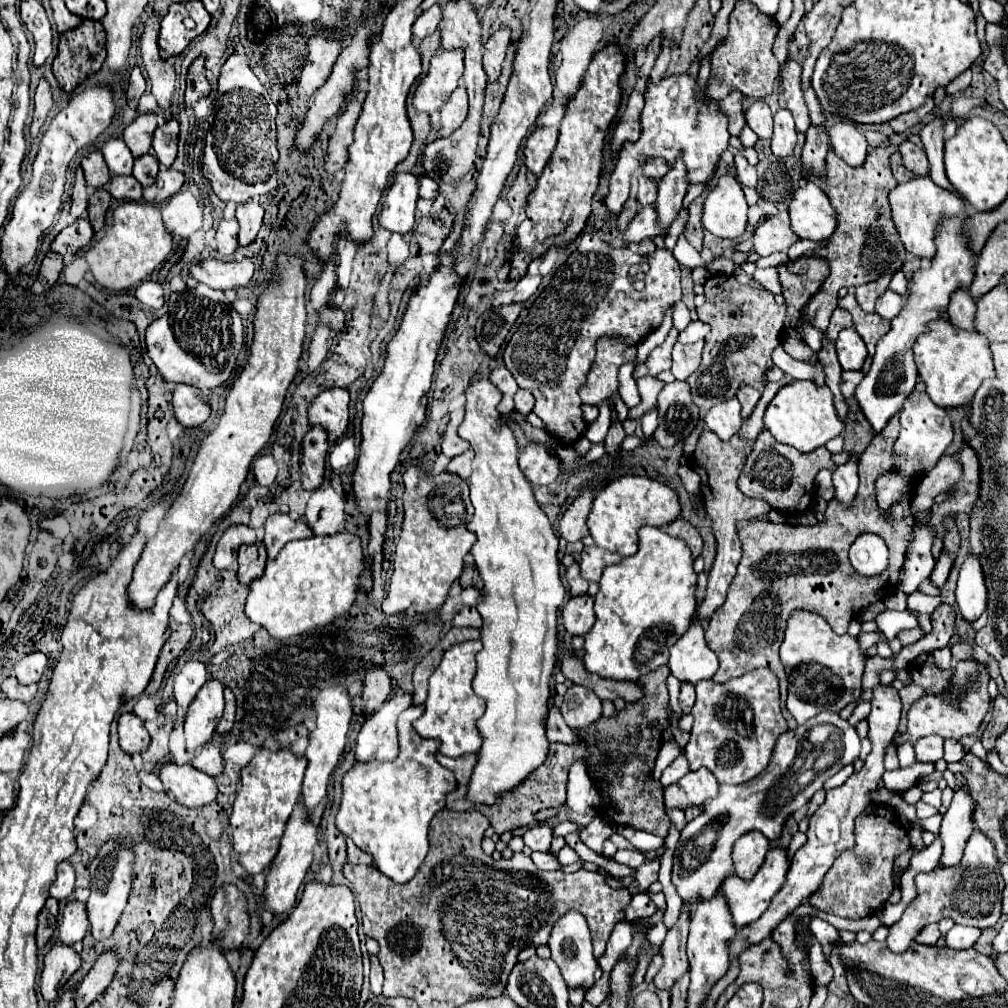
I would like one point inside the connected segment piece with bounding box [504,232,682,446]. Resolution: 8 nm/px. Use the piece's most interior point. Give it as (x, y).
(591, 295)

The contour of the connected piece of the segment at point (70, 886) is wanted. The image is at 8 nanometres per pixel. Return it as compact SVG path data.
M62 862L58 864L56 880L50 886L50 896L54 896L56 900L64 900L72 894L72 890L74 890L74 868L70 866L70 862Z

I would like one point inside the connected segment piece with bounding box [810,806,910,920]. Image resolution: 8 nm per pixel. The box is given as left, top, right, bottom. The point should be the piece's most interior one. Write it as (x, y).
(866, 883)

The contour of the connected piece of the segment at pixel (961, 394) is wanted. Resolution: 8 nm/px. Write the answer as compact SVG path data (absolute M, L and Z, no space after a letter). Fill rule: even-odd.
M944 318L930 322L930 330L918 338L914 346L914 360L928 396L940 408L960 408L968 404L986 378L996 378L986 338L978 332L958 330Z

